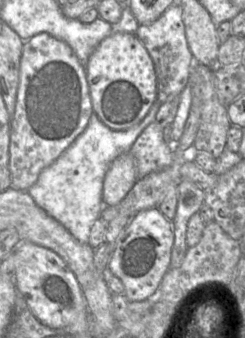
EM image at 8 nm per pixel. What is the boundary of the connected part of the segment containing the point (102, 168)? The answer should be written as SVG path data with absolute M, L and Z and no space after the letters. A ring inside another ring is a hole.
M157 100L152 104L144 119L126 130L113 130L106 126L94 113L85 130L48 167L43 169L28 194L49 216L62 224L78 241L88 243L90 229L100 216L103 182L110 164L120 155L130 152L138 136L155 121L163 103Z

